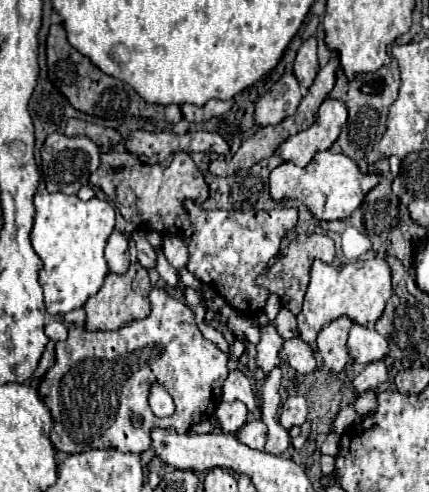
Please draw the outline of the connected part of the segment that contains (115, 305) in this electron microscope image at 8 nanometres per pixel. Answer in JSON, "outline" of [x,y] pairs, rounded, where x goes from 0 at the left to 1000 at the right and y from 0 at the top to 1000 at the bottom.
{"outline":[[[317,530],[298,543],[294,555],[270,559],[270,555],[252,555],[242,579],[233,583],[233,591],[210,604],[196,620],[200,628],[200,665],[210,673],[219,669],[280,669],[284,661],[294,661],[294,652],[308,648],[331,648],[350,636],[350,563],[345,551]]]}

